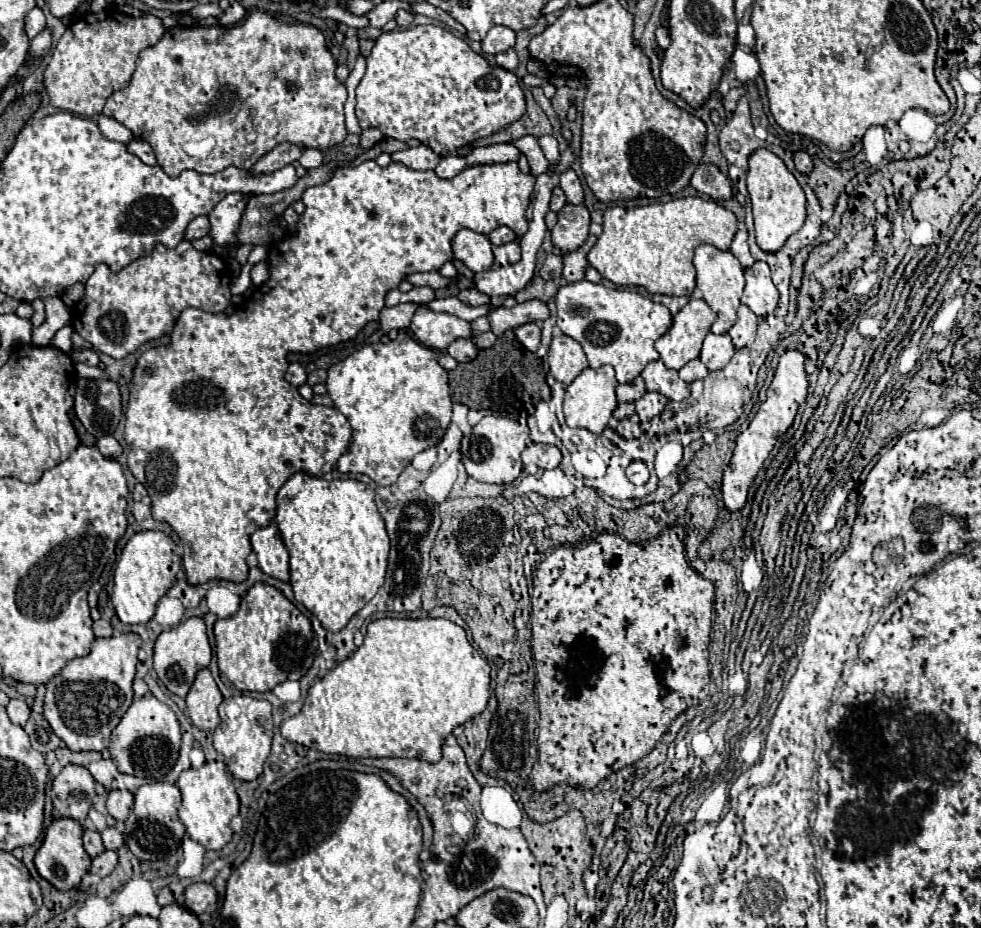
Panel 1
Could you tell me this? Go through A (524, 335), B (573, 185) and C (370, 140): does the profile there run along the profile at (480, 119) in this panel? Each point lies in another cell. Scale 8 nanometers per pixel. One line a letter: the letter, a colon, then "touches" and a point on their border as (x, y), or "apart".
A: apart
B: apart
C: touches (375, 128)

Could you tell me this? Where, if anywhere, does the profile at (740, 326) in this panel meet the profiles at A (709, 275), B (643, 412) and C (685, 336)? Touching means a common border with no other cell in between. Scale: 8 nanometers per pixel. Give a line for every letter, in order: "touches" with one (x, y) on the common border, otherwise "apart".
A: touches (735, 319)
B: apart
C: apart

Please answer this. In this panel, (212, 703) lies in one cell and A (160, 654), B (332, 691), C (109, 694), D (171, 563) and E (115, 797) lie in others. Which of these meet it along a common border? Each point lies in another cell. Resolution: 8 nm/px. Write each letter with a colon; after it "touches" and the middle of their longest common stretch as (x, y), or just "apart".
A: touches (193, 680)
B: apart
C: apart
D: apart
E: apart

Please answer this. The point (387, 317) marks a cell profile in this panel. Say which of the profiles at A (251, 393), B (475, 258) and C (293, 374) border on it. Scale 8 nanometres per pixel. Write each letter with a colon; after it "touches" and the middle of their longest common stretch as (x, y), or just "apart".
A: touches (381, 311)
B: apart
C: apart

